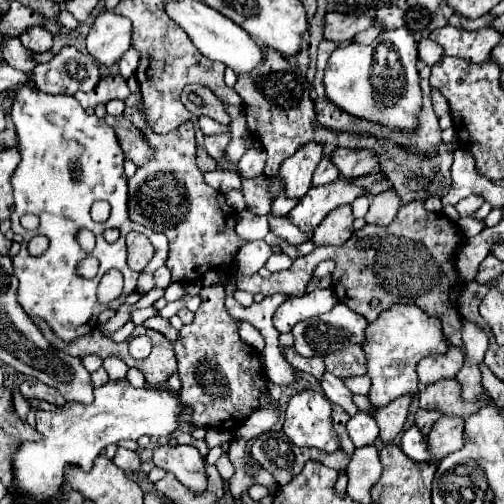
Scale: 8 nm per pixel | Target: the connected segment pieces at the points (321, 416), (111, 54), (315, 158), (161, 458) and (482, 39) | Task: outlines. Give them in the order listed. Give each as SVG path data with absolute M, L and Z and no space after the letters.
M300 391L288 403L282 431L298 447L316 447L332 453L340 449L340 441L330 413L332 403L318 391Z
M102 11L86 39L88 53L98 59L104 67L110 67L120 59L128 47L132 45L132 23L114 13L114 11Z
M304 145L304 149L298 149L278 171L278 177L286 183L286 197L304 197L312 185L312 173L316 165L320 163L324 145Z
M156 443L152 449L152 461L176 475L186 487L196 493L206 489L206 471L204 471L204 457L198 453L194 445L170 445L170 443Z
M446 25L432 31L430 39L444 47L444 55L462 57L472 63L484 63L490 61L490 51L502 41L502 35L494 27L466 31Z

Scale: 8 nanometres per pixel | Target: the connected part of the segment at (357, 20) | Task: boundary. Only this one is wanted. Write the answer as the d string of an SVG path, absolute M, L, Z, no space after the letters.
M328 13L326 15L326 29L324 37L344 43L352 39L356 33L372 27L376 23L370 15L344 15L344 13Z

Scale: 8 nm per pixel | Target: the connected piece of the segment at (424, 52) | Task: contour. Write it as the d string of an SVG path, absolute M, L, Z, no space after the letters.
M428 37L422 39L422 41L418 43L418 53L420 53L420 59L422 59L426 65L430 65L430 67L442 57L442 49L440 49L440 45L432 43Z

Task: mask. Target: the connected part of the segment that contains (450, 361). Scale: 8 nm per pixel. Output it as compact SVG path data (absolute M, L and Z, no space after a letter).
M450 345L448 353L430 355L418 363L418 379L422 385L430 385L430 383L436 383L440 379L454 377L460 371L462 363L464 363L462 351L454 345Z

